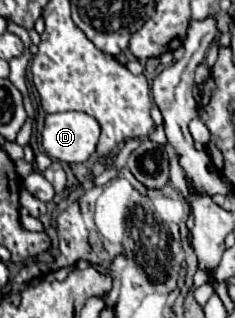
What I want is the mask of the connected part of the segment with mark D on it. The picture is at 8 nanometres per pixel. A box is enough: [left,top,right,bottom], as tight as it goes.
[42,112,100,164]

